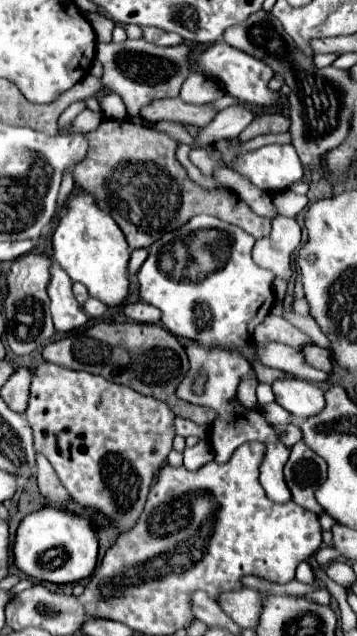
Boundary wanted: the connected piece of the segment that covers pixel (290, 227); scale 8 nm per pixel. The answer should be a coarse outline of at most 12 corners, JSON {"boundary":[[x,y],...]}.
{"boundary":[[272,219],[258,239],[254,263],[290,279],[290,255],[300,245],[300,225]]}

